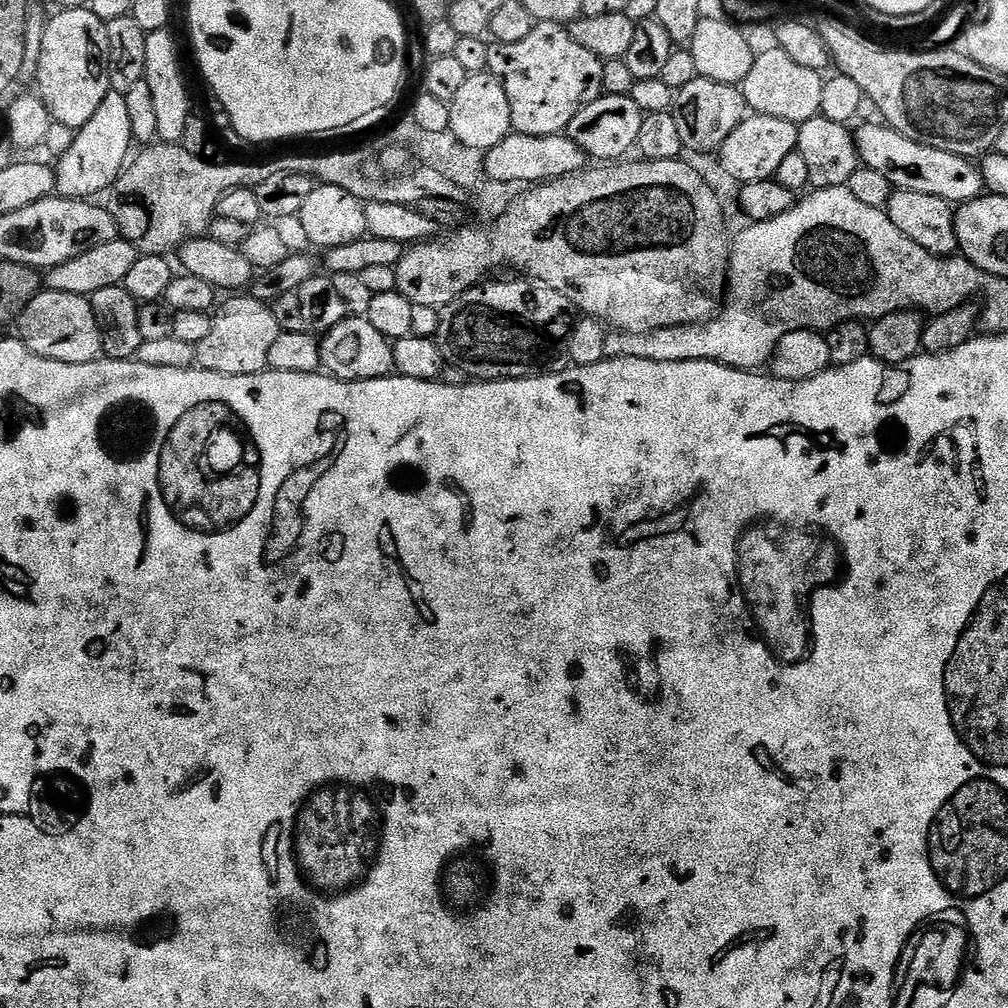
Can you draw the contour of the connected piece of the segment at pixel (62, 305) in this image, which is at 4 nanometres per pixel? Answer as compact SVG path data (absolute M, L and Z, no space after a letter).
M42 290L26 306L18 321L18 339L34 354L54 362L85 364L101 359L102 338L98 318L94 318L92 301L87 296Z

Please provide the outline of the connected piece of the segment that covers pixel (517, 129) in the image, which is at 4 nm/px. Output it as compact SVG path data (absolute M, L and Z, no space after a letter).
M554 22L533 23L530 34L522 42L509 44L493 43L488 50L488 72L500 81L510 102L512 132L522 136L558 136L570 126L572 119L590 102L594 102L604 91L602 74L604 61L590 50L578 46L567 27Z

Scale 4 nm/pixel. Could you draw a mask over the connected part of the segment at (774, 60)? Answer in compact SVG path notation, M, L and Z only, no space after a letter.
M771 47L753 59L750 74L746 74L742 85L744 97L755 115L782 118L799 126L804 120L820 115L825 77L819 71L798 66L782 47Z

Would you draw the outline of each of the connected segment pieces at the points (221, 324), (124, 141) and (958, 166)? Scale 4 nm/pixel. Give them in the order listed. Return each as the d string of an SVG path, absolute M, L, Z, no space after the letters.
M236 294L219 305L212 316L210 334L203 342L196 344L195 363L208 372L217 372L227 376L245 376L246 374L258 374L269 371L268 359L274 341L280 333L278 318L274 318L271 307L265 301L256 300L250 294Z
M109 89L101 106L86 126L77 129L72 146L55 163L57 195L68 199L91 199L109 191L129 161L134 141L124 93Z
M883 122L864 124L855 129L856 149L860 163L878 174L886 174L897 189L914 190L918 194L934 194L953 206L977 200L985 191L984 179L979 167L969 157L950 154L946 150L934 150L922 142L914 142Z

